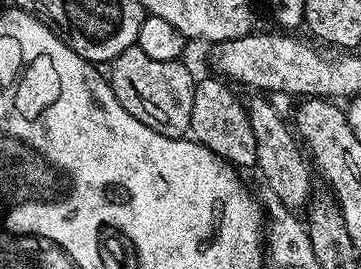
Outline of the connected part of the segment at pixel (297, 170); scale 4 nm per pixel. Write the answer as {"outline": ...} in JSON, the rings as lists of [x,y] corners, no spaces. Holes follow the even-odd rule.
{"outline":[[[255,96],[255,99],[247,106],[249,124],[253,128],[253,136],[257,144],[255,166],[263,173],[268,188],[279,197],[276,199],[282,205],[288,208],[306,207],[313,193],[313,185],[311,186],[311,176],[307,172],[308,163],[305,161],[304,151],[296,135],[289,129],[288,123],[286,126],[282,116],[275,111],[274,104],[266,100],[271,101],[263,96]],[[303,158],[305,163],[303,163]]]}

